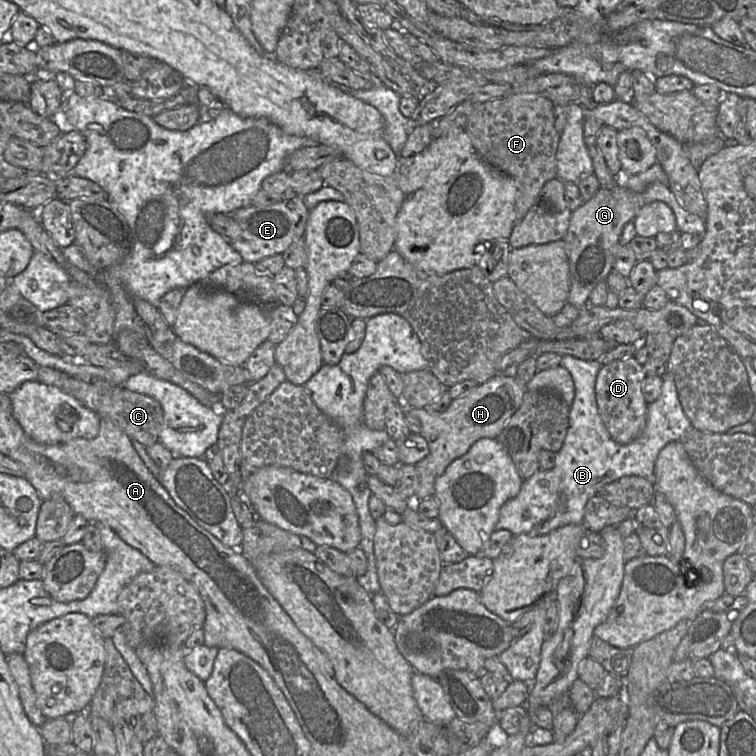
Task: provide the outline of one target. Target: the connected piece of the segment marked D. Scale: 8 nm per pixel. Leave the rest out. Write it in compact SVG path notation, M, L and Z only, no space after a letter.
M634 357L612 361L602 365L595 383L595 395L599 414L613 440L629 444L643 432L647 418L647 403L642 393L646 373Z

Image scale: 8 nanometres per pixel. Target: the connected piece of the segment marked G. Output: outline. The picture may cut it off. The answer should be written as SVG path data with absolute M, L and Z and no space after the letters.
M618 183L612 189L600 188L588 201L571 212L570 222L562 241L568 260L569 291L567 302L578 309L588 303L591 291L598 283L606 281L612 271L614 247L624 226L635 218L638 211L653 201L662 201L669 205L676 218L677 232L686 232L701 238L705 233L705 221L685 210L680 205L667 184L653 183L642 192L634 192Z

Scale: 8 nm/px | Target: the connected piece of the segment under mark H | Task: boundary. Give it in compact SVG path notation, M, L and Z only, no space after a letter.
M497 374L485 383L478 384L466 394L452 399L444 411L428 412L425 407L411 412L420 420L420 435L426 440L428 454L414 466L418 474L418 486L414 500L426 499L434 494L435 479L457 458L464 455L480 438L495 439L507 420L519 408L527 390L515 377Z

